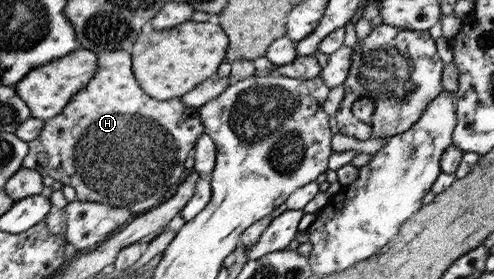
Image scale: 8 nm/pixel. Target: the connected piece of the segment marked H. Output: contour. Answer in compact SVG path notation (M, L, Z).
M105 51L98 56L97 74L70 98L57 116L43 121L37 138L26 142L28 153L24 156L23 167L73 186L77 201L125 207L133 213L144 212L167 202L175 186L189 172L183 163L196 140L204 133L198 107L187 106L180 98L155 100L147 96L133 76L130 51Z

